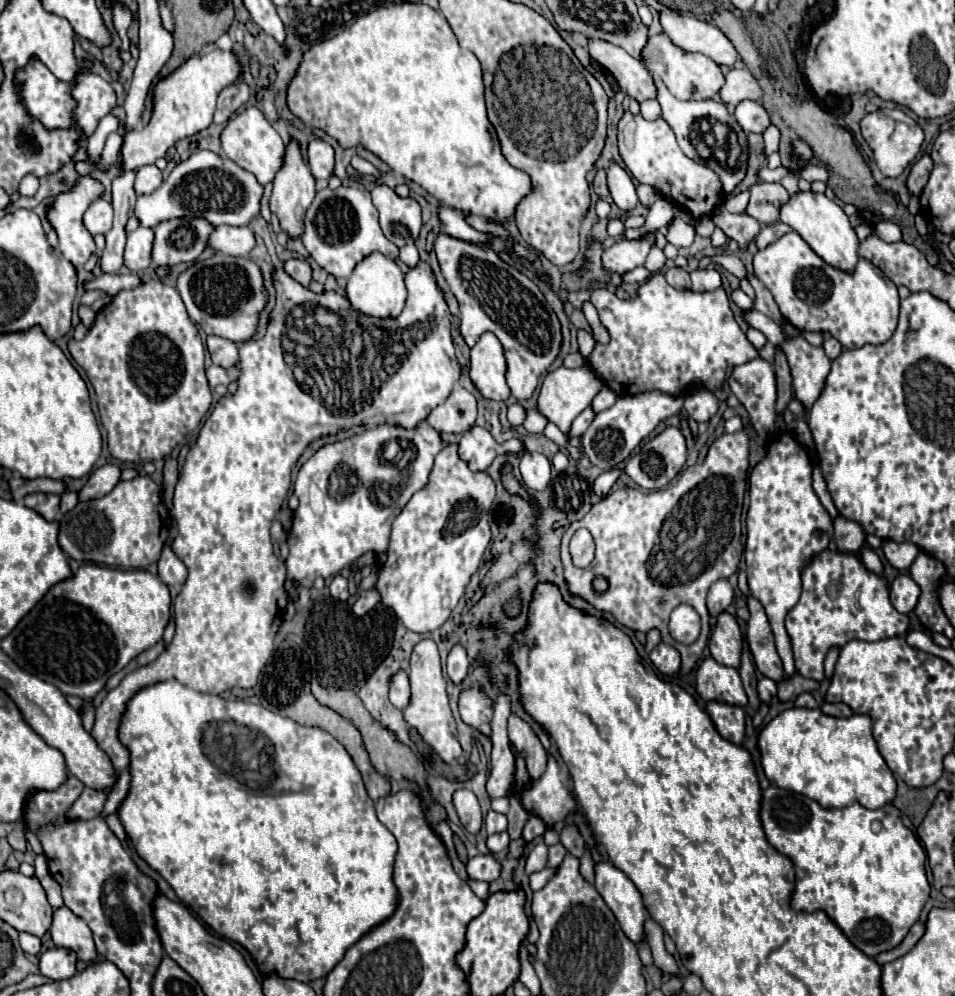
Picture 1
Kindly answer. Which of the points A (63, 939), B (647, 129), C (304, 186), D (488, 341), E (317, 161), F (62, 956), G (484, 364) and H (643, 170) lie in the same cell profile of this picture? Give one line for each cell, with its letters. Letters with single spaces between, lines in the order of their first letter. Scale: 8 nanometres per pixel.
A
B H
C
D G
E
F

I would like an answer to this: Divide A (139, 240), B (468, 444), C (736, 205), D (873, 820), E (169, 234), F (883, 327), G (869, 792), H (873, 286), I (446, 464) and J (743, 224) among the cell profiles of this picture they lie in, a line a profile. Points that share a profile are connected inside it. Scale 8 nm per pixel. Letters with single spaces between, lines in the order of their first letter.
A
B
C
D
E
F H
G
I
J

